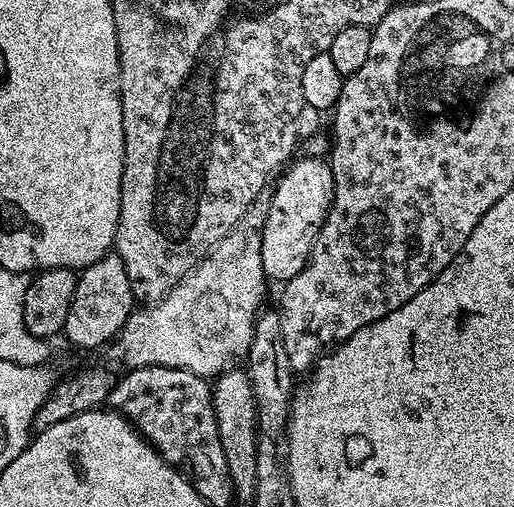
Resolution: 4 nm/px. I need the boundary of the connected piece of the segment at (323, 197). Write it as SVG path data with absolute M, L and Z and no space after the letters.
M323 157L296 158L278 179L279 184L271 191L271 204L261 237L261 265L268 280L275 282L276 279L276 284L282 285L297 277L307 264L313 241L327 220L335 186L331 164Z

